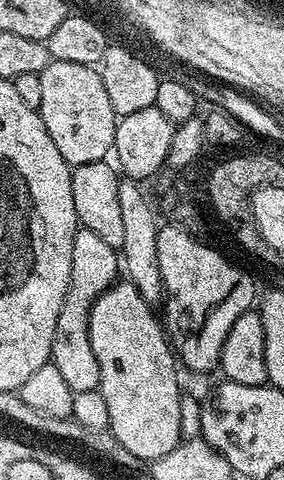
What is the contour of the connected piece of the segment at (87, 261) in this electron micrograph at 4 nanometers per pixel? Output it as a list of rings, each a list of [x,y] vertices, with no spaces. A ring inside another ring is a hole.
[[[80,228],[74,238],[74,246],[70,254],[70,282],[66,290],[66,298],[62,302],[62,310],[58,314],[50,357],[50,363],[58,366],[66,386],[70,386],[73,394],[98,388],[100,371],[96,365],[92,347],[88,345],[88,310],[106,289],[117,283],[117,280],[117,249],[106,246],[106,242],[102,242],[90,230]]]

